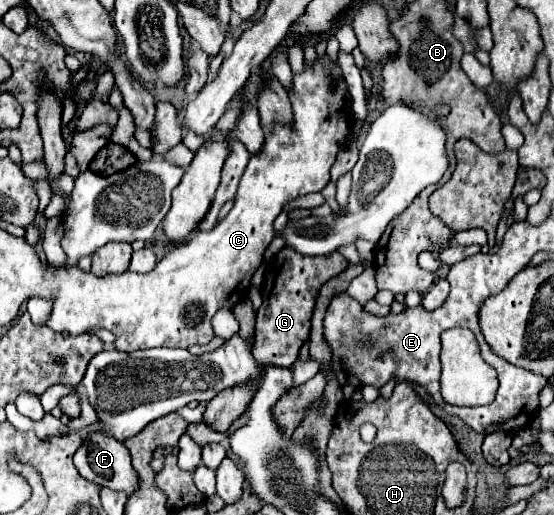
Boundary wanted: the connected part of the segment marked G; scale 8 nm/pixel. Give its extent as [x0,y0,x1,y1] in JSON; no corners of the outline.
[253,246,348,368]

